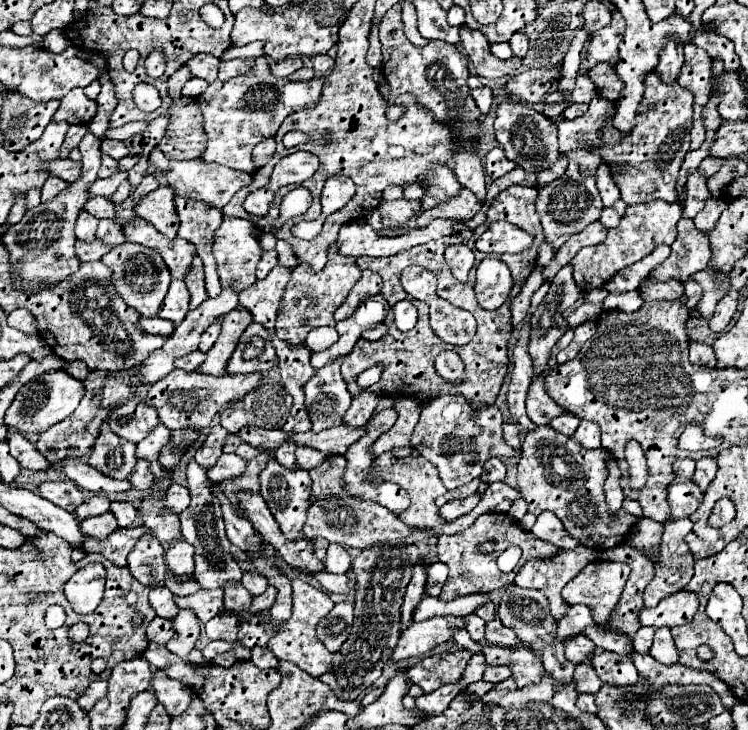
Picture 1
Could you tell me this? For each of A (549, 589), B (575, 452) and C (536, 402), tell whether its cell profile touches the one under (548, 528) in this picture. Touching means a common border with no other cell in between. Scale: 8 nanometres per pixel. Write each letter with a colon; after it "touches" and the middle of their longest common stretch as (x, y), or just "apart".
A: touches (570, 548)
B: touches (562, 524)
C: apart

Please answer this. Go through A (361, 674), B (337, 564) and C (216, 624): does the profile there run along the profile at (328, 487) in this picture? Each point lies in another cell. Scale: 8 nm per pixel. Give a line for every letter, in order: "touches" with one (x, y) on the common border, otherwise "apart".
A: touches (380, 544)
B: touches (336, 543)
C: apart

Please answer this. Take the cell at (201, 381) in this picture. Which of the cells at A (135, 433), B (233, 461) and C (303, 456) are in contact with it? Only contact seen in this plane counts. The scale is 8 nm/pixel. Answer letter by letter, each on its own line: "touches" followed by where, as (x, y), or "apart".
A: touches (155, 410)
B: apart
C: apart

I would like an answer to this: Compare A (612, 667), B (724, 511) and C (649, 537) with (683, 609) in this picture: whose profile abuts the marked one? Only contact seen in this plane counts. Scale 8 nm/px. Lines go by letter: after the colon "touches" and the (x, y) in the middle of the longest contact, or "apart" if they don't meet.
A: apart
B: apart
C: apart

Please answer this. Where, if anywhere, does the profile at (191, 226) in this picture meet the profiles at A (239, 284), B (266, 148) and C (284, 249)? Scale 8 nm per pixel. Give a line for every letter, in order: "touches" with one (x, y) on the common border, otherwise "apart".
A: touches (213, 255)
B: apart
C: apart

